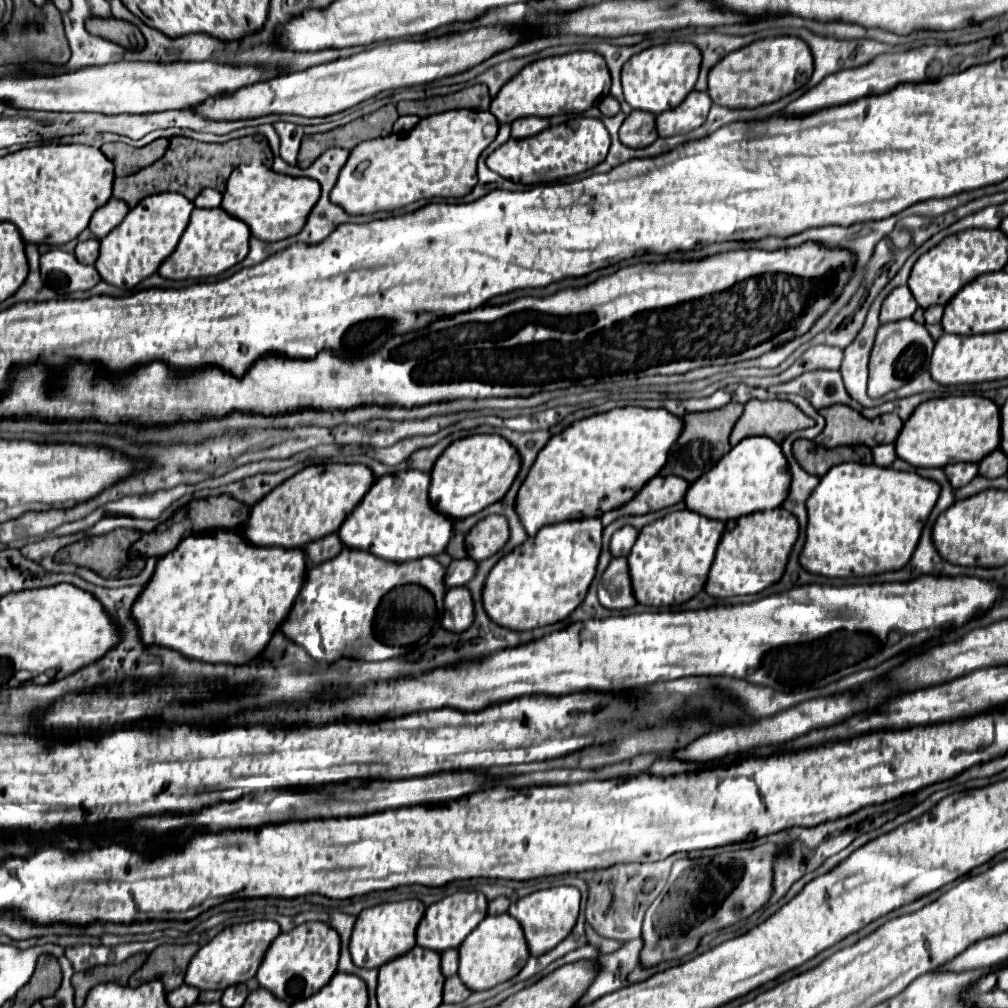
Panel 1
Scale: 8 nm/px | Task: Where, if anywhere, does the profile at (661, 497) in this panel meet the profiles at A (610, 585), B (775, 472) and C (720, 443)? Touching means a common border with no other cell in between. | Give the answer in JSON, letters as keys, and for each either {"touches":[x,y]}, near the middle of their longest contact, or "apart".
{"A":"apart","B":{"touches":[686,491]},"C":{"touches":[676,475]}}

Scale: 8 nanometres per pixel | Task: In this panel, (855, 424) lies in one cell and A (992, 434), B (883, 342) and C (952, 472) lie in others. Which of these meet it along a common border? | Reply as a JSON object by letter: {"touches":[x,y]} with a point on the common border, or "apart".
{"A":{"touches":[900,431]},"B":"apart","C":"apart"}

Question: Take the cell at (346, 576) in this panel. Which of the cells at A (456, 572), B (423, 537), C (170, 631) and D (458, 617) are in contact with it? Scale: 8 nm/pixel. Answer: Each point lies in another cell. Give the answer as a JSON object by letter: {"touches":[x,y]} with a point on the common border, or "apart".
{"A":{"touches":[444,579]},"B":{"touches":[387,559]},"C":{"touches":[297,597]},"D":{"touches":[443,598]}}

